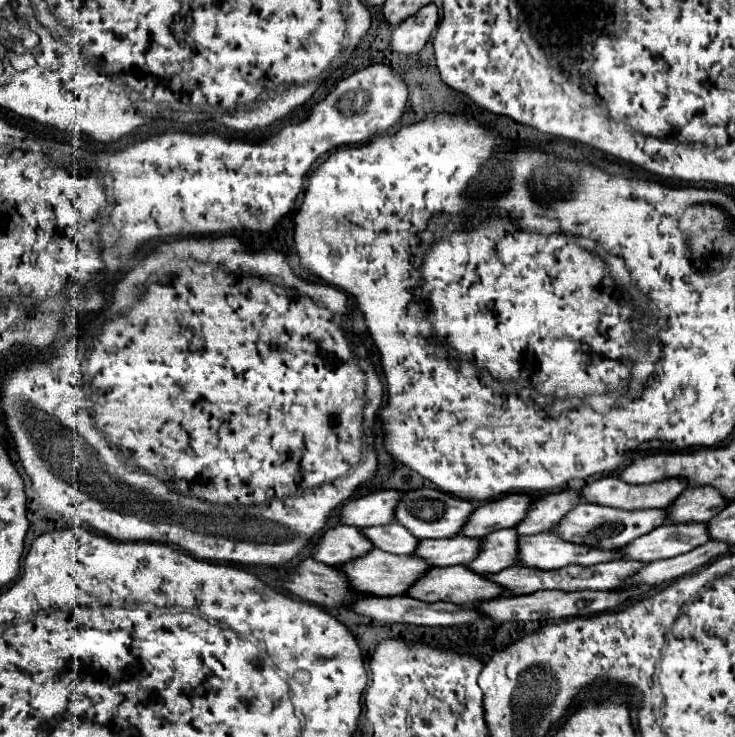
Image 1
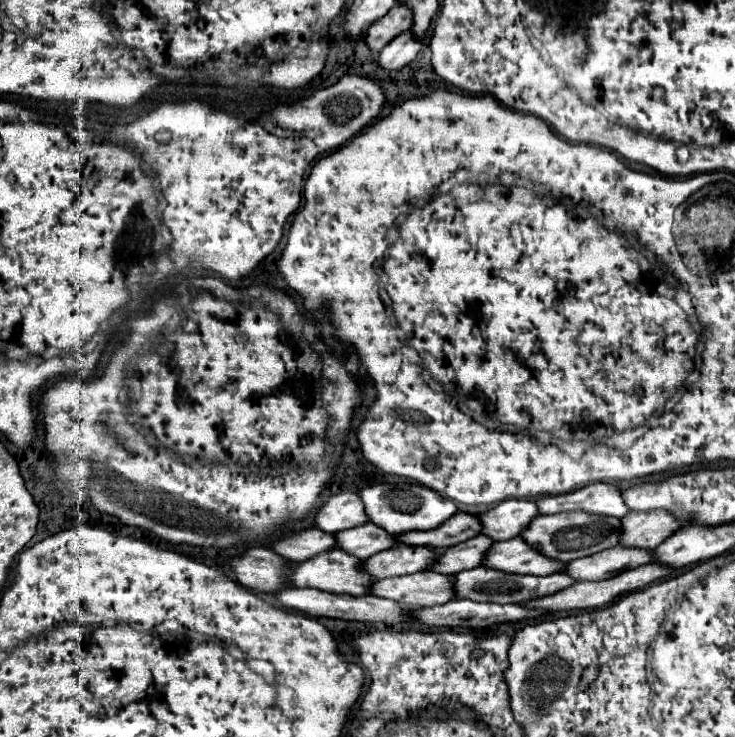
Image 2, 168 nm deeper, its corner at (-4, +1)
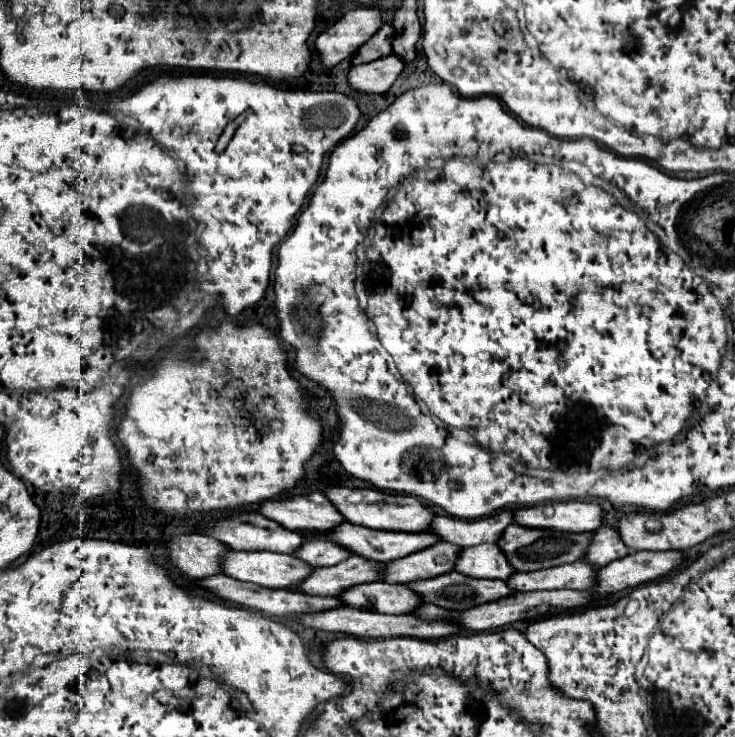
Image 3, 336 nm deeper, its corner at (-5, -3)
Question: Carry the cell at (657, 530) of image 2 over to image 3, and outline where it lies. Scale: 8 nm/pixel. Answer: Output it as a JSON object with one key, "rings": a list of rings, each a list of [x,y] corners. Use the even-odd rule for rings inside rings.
{"rings":[[[601,525],[595,531],[593,541],[589,545],[587,561],[595,563],[599,567],[605,567],[607,563],[611,563],[615,559],[623,559],[629,553],[631,551],[627,551],[627,547],[623,547],[623,539],[619,539],[619,531],[611,525]]]}

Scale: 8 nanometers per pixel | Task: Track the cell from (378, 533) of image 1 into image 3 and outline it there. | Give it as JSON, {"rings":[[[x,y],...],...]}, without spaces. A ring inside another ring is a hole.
{"rings":[[[325,539],[305,541],[303,547],[295,555],[313,567],[331,567],[351,557],[349,551],[343,551],[343,547],[339,547],[337,543],[325,541]]]}

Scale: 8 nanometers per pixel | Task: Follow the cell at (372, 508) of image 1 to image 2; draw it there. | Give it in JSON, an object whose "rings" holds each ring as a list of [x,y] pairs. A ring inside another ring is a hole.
{"rings":[[[350,491],[332,495],[314,515],[314,525],[324,533],[338,533],[344,529],[352,529],[366,521],[368,519],[362,511],[362,501],[358,501],[356,493]]]}

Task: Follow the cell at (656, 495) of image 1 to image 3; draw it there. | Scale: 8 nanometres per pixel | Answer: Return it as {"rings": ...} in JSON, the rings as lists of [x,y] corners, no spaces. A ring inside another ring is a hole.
{"rings":[[[559,501],[515,511],[515,523],[523,527],[555,529],[567,533],[593,531],[603,525],[605,511],[595,501]]]}

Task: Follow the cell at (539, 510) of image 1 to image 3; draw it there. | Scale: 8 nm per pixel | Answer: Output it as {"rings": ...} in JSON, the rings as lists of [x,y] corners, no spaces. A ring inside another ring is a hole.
{"rings":[[[503,509],[483,519],[455,519],[455,517],[435,517],[431,533],[437,533],[443,541],[473,547],[481,543],[497,543],[499,535],[513,523],[513,511]]]}

